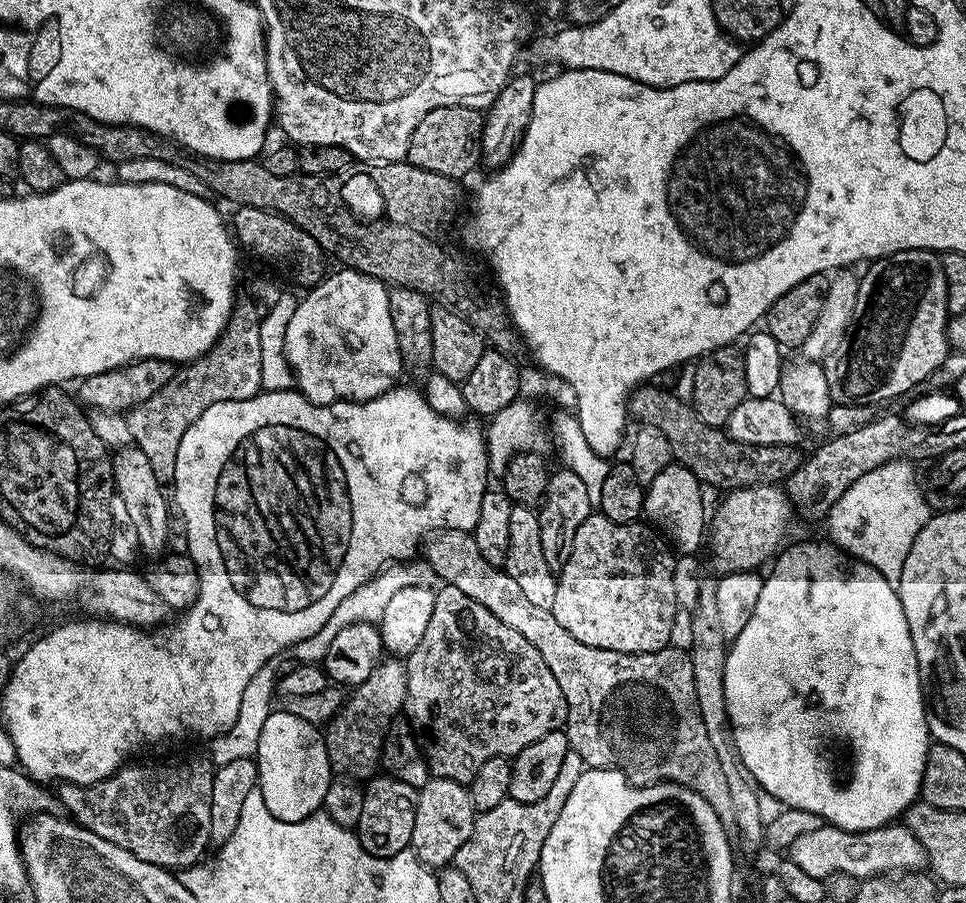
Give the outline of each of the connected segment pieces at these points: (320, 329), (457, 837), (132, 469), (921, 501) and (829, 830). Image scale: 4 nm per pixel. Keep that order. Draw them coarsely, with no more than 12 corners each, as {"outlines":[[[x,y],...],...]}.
{"outlines":[[[341,267],[286,326],[310,402],[373,400],[404,359],[389,285]],[[430,778],[416,793],[410,851],[451,865],[478,813],[467,787]],[[140,448],[112,461],[121,511],[142,552],[167,549],[168,504]],[[915,468],[862,474],[826,517],[831,543],[899,585],[930,515]],[[900,822],[825,826],[795,838],[806,874],[914,872],[922,842]]]}

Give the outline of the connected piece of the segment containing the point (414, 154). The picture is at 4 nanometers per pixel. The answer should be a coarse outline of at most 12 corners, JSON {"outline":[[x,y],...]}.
{"outline":[[430,110],[407,161],[463,181],[481,163],[485,113]]}

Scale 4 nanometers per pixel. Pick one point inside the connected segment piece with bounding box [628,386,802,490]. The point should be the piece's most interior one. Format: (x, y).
(710, 454)

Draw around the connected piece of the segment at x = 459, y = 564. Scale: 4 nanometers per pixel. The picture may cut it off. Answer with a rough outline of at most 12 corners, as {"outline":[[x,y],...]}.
{"outline":[[472,532],[429,535],[437,581],[542,654],[568,747],[681,784],[732,824],[687,651],[578,642]]}

